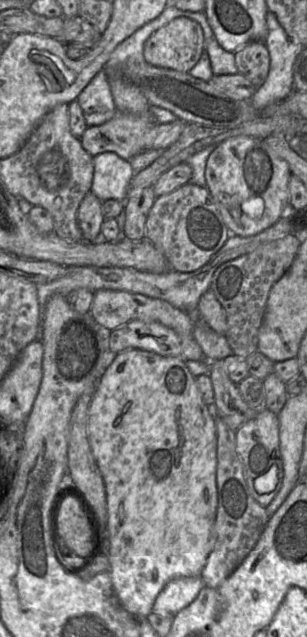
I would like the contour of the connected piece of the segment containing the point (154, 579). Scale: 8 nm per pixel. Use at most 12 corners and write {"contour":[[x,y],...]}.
{"contour":[[114,355],[88,408],[108,559],[139,620],[201,575],[215,405],[176,357]]}

